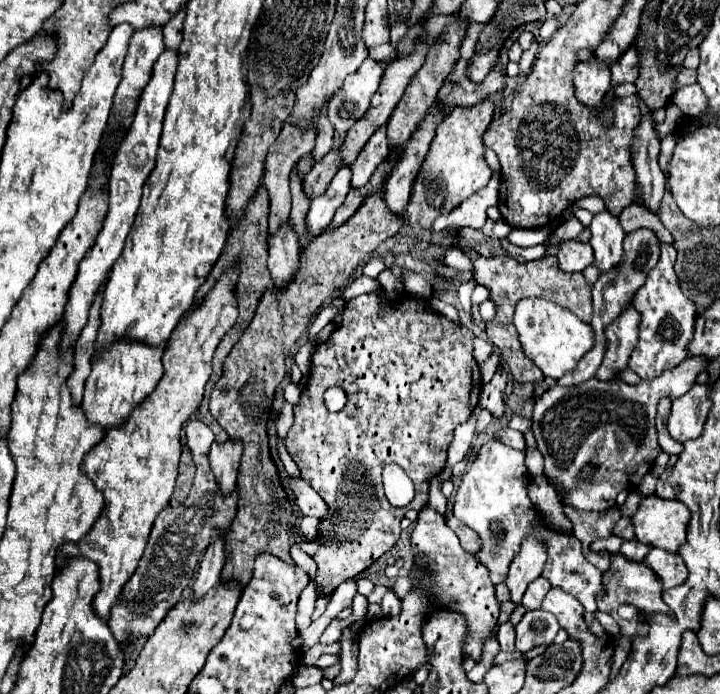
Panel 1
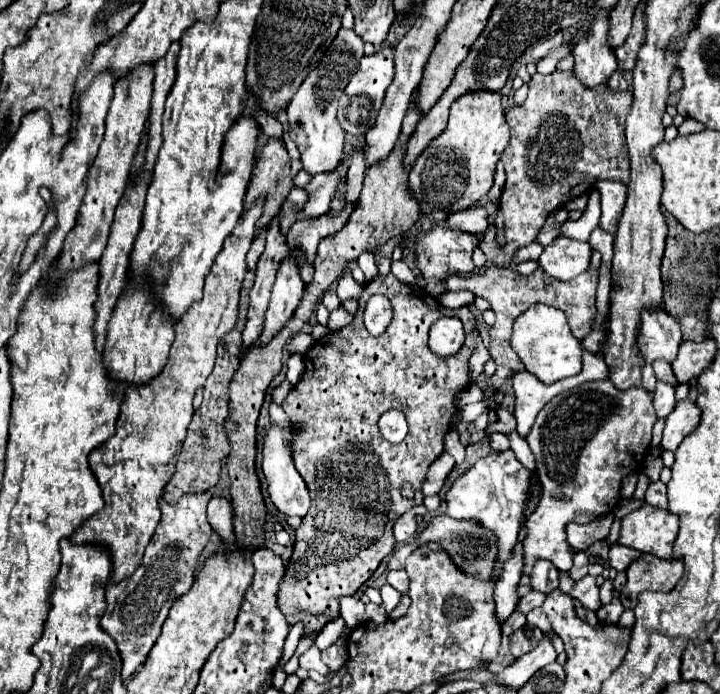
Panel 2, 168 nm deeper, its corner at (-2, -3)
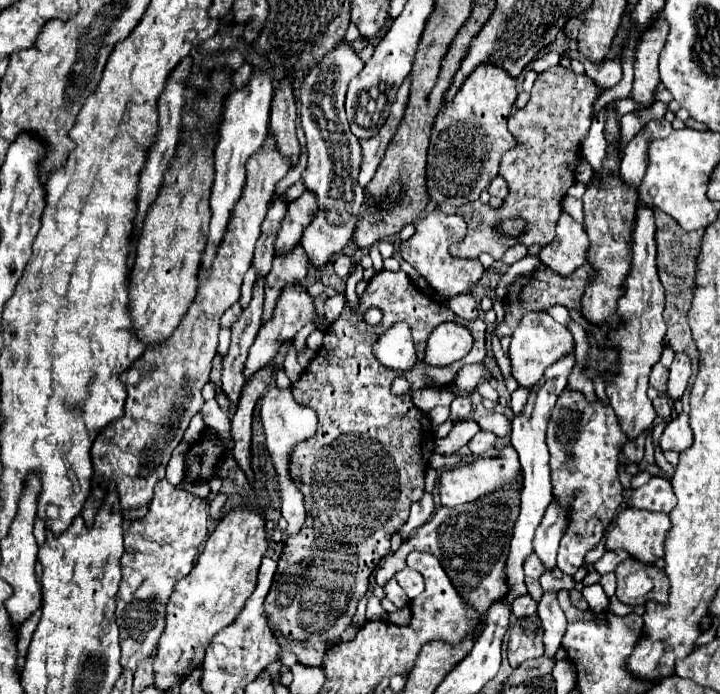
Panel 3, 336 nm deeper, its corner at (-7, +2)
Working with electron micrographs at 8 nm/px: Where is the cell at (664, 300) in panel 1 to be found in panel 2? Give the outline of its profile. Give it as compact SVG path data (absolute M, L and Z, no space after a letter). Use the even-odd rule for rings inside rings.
M656 309L652 313L650 311L642 313L642 335L638 339L638 347L646 359L646 365L642 371L644 389L654 391L654 385L656 385L652 361L654 359L674 361L680 341L682 341L682 333L680 333L678 321L674 317L670 317L664 309Z

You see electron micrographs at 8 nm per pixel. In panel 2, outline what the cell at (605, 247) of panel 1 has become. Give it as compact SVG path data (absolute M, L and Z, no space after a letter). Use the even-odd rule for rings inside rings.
M602 181L596 187L602 197L602 217L600 217L600 227L604 231L616 233L618 219L622 215L624 203L626 203L626 193L628 187L626 183L614 183L614 181Z

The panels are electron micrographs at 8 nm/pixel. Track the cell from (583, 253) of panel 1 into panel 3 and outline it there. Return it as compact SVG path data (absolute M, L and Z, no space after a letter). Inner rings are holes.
M563 212L557 222L555 240L539 252L539 258L545 266L555 270L557 274L569 276L579 266L587 264L587 250L589 250L589 236L583 224L575 222L569 214Z

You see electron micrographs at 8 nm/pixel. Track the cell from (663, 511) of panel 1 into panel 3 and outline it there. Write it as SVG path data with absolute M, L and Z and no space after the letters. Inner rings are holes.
M627 508L607 528L605 548L607 550L627 550L633 558L637 558L645 564L653 564L657 558L661 558L665 554L665 540L667 540L669 530L671 530L669 514L647 512L641 508Z

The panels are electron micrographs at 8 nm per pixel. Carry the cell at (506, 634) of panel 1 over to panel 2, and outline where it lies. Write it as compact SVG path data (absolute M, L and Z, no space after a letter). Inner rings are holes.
M514 611L506 623L502 625L502 635L512 635L514 631L518 631L522 625L526 625L526 615L520 613L520 611Z

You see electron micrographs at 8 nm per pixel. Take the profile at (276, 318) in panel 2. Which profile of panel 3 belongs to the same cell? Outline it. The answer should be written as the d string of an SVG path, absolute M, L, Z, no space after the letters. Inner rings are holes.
M289 284L283 288L281 296L277 298L277 304L275 304L275 310L273 310L273 316L271 320L267 320L257 338L255 338L255 344L251 346L249 350L249 358L247 358L247 366L245 366L245 378L249 378L251 374L255 374L255 370L263 368L267 362L271 362L279 350L279 346L285 342L285 340L291 340L303 326L307 324L313 324L317 314L315 314L315 304L313 304L313 296L305 292L303 286L299 284Z

